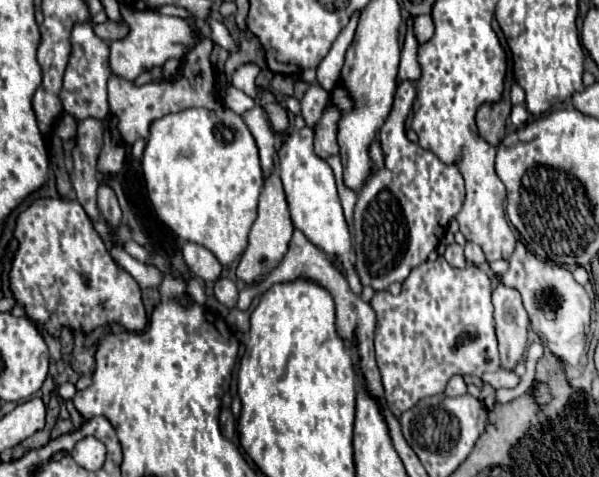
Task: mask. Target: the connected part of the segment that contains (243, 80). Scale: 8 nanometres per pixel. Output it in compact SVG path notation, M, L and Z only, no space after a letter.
M243 64L235 70L235 74L231 76L231 86L243 90L245 94L249 94L251 98L257 98L257 88L255 88L255 78L261 72L261 68L257 64Z

